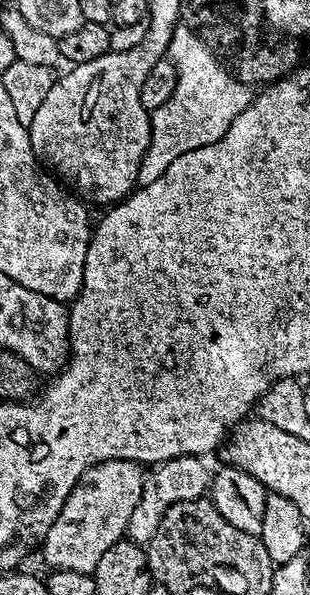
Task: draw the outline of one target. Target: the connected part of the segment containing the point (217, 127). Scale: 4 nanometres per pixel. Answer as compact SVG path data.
M176 28L171 39L169 56L179 77L173 98L151 112L151 145L145 150L145 158L139 167L140 185L161 178L181 154L216 144L225 130L233 126L233 118L237 118L237 114L241 114L253 99L252 89L240 82L230 67L211 53L210 46L194 32L196 29L191 28Z

